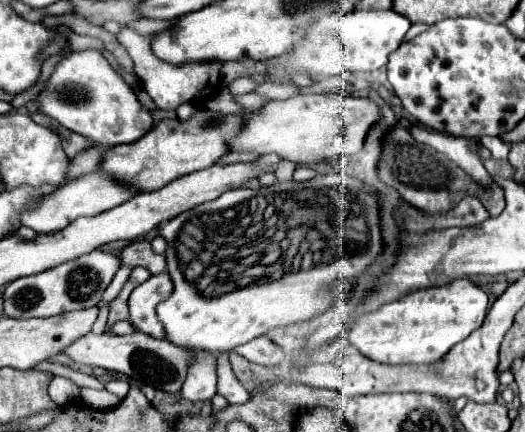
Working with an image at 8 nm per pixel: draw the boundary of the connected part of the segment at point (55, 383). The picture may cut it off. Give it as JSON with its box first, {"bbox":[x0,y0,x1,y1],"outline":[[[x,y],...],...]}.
{"bbox":[48,376,80,405],"outline":[[[54,376],[48,386],[50,398],[58,405],[64,405],[80,395],[80,387],[69,379]]]}

